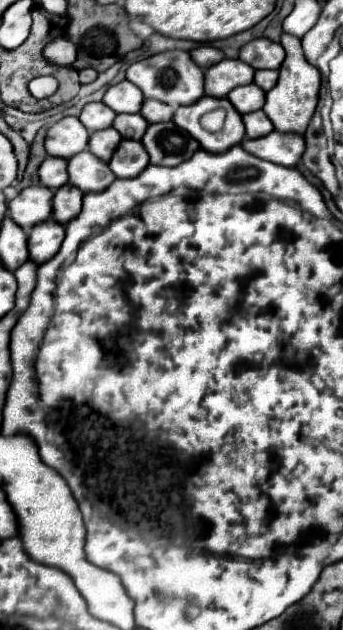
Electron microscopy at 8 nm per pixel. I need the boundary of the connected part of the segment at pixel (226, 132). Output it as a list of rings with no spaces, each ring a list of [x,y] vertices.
[[[203,96],[203,98],[199,98],[195,104],[179,106],[179,108],[175,110],[175,118],[173,118],[173,120],[175,120],[179,126],[183,126],[183,130],[187,130],[207,152],[215,152],[215,154],[227,152],[231,146],[239,144],[239,142],[245,138],[241,114],[233,108],[233,104],[231,104],[227,98]]]

